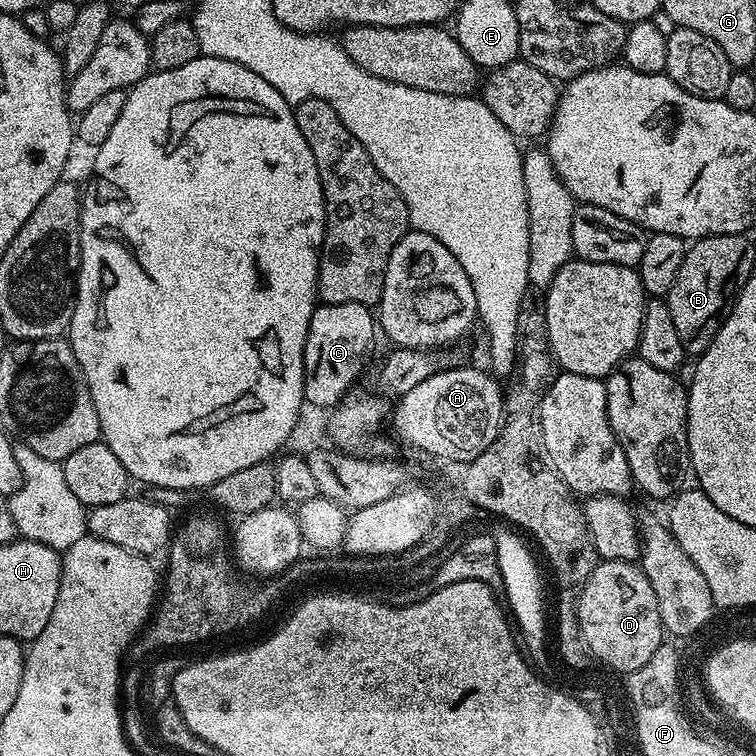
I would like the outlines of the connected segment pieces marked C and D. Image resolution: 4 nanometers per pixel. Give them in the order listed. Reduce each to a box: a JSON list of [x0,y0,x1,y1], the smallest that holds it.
[[304,302,378,410],[575,560,665,672]]

